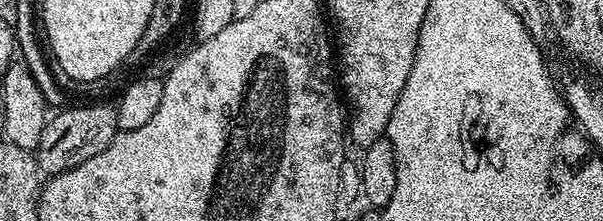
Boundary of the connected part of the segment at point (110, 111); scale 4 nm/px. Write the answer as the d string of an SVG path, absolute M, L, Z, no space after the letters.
M109 103L93 104L97 105L77 105L74 109L65 109L62 113L54 112L50 116L35 150L42 174L52 175L79 167L79 163L87 163L87 159L99 155L99 151L103 151L113 142L119 132L116 108Z

